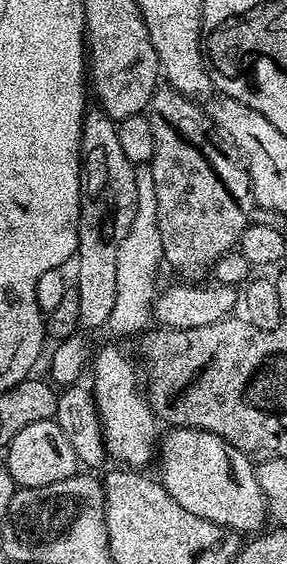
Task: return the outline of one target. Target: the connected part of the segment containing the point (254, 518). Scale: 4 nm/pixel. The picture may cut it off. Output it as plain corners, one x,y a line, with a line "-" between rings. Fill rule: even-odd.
175,425
170,430
164,439
162,436
157,447
158,478
177,505
231,531
262,532
263,522
268,522
269,514
255,476
256,466
247,460
250,458
238,447
232,447
221,437
202,431
200,427

